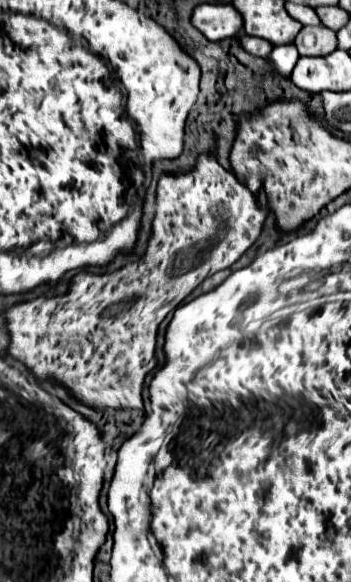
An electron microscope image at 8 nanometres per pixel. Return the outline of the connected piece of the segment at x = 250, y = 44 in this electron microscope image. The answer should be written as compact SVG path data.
M240 33L238 41L240 41L242 49L246 49L248 53L254 53L256 57L266 57L266 53L270 53L270 49L272 49L272 45L268 41L262 41L260 37L250 37L246 33Z

